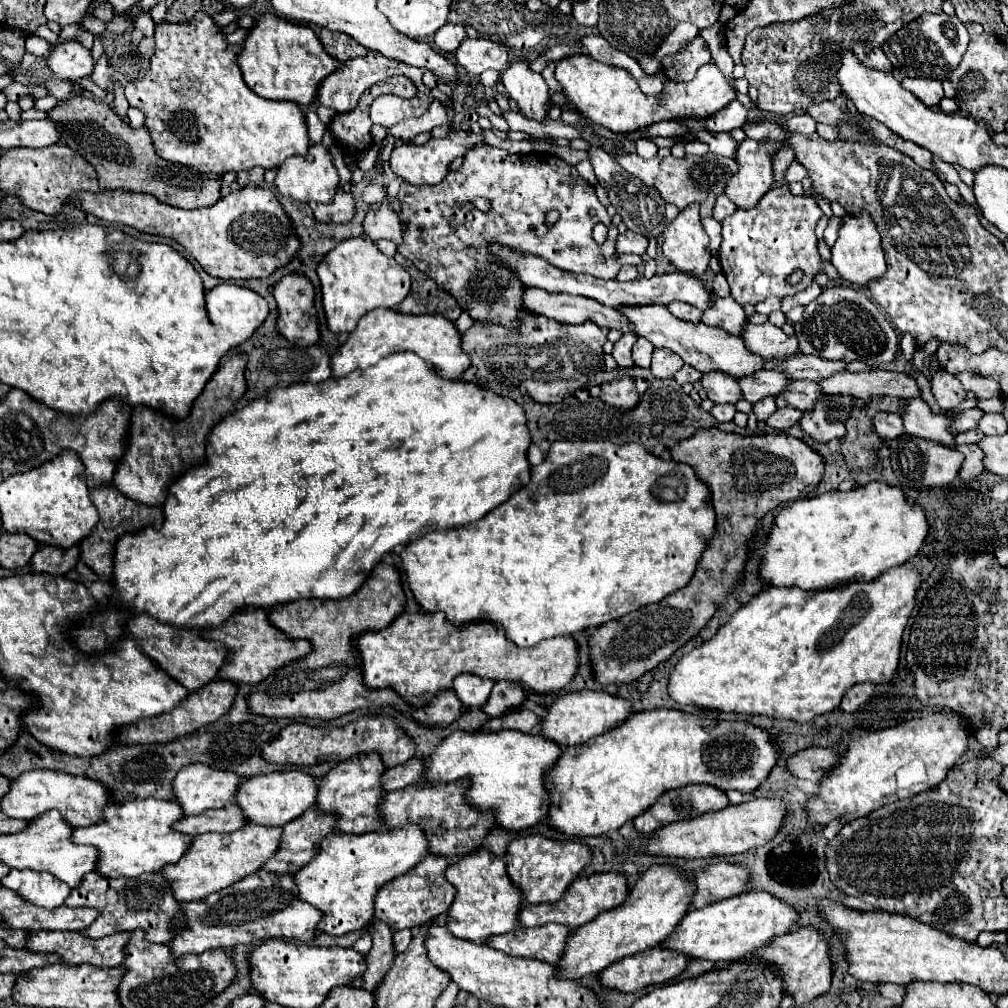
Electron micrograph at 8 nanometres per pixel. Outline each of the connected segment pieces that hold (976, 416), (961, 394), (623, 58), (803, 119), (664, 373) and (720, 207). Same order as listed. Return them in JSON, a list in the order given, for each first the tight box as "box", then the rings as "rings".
[{"box":[953,409,985,431],"rings":[[[965,409],[959,413],[957,419],[953,419],[953,431],[969,431],[969,429],[977,429],[981,415],[985,415],[981,409]]]},{"box":[931,369,967,409],"rings":[[[939,369],[931,379],[931,391],[941,409],[955,409],[965,401],[967,391],[963,385],[945,369]]]},{"box":[579,35,645,79],"rings":[[[589,35],[589,37],[581,37],[579,39],[579,45],[585,47],[585,51],[601,61],[601,63],[607,63],[607,65],[615,65],[615,67],[623,67],[627,69],[635,79],[641,79],[645,73],[643,69],[639,67],[639,63],[635,59],[631,59],[629,55],[625,55],[623,51],[617,51],[615,47],[611,47],[605,39],[601,39],[599,35]]]},{"box":[785,113,817,139],"rings":[[[797,113],[793,117],[789,117],[789,121],[785,121],[785,137],[789,139],[793,133],[801,133],[801,135],[813,135],[817,131],[817,121],[809,117],[809,113]]]},{"box":[651,349,683,379],"rings":[[[661,349],[653,351],[651,373],[657,379],[673,377],[681,367],[683,367],[683,363],[681,363],[681,359],[677,359],[677,355],[673,355],[673,351],[661,351]]]},{"box":[713,195,735,221],"rings":[[[721,195],[721,197],[717,197],[717,207],[713,209],[713,219],[717,219],[717,221],[723,221],[725,217],[729,217],[729,215],[733,215],[735,213],[735,205],[733,205],[733,201],[729,201],[727,199],[727,195]]]}]

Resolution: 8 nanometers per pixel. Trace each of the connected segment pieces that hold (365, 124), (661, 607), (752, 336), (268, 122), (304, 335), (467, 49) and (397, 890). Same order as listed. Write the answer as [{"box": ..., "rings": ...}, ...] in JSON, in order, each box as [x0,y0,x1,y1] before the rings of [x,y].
[{"box":[331,79,397,155],"rings":[[[389,79],[385,81],[387,85],[383,87],[381,85],[375,85],[375,87],[369,87],[361,99],[359,99],[359,105],[353,109],[353,111],[347,111],[347,113],[337,113],[335,119],[331,121],[331,131],[335,135],[335,139],[341,143],[341,147],[345,151],[349,151],[351,155],[357,155],[365,149],[371,147],[371,119],[369,119],[369,107],[373,103],[373,99],[381,93],[391,93],[389,89],[389,83],[397,83],[395,79]]]},{"box":[589,429,825,685],"rings":[[[701,429],[693,437],[675,445],[671,457],[677,463],[691,465],[697,479],[709,487],[717,515],[715,535],[707,543],[691,581],[683,589],[659,603],[645,605],[629,615],[599,625],[593,635],[589,635],[591,675],[601,685],[637,681],[695,637],[737,587],[747,561],[747,543],[763,515],[785,501],[811,493],[821,481],[825,469],[823,459],[809,445],[785,433],[745,437],[721,429]]]},{"box":[741,321,801,361],"rings":[[[769,321],[763,325],[749,323],[747,331],[741,337],[751,351],[759,351],[759,355],[769,361],[785,361],[787,357],[801,353],[797,337],[787,337],[783,329],[775,327]]]},{"box":[125,13,309,173],"rings":[[[197,13],[189,23],[157,23],[155,27],[155,51],[149,57],[149,71],[143,79],[131,81],[125,87],[125,95],[131,107],[145,113],[145,125],[157,143],[157,153],[173,163],[181,163],[197,169],[199,173],[243,171],[253,167],[273,169],[279,167],[287,157],[305,155],[309,147],[307,125],[303,111],[289,101],[267,101],[255,95],[245,81],[237,57],[241,45],[225,41],[225,33],[207,13]]]},{"box":[273,275,319,345],"rings":[[[285,275],[275,287],[273,297],[279,307],[277,329],[297,345],[313,345],[319,341],[319,325],[315,313],[315,289],[303,275]]]},{"box":[455,37,509,77],"rings":[[[467,37],[455,51],[455,63],[473,77],[481,75],[485,69],[505,71],[509,65],[509,51],[501,43]]]},{"box":[375,855,455,931],"rings":[[[427,855],[411,871],[385,883],[375,895],[375,917],[379,921],[387,923],[391,927],[391,931],[399,931],[405,927],[407,929],[421,927],[425,923],[431,923],[435,917],[447,913],[447,909],[451,907],[453,895],[455,895],[451,883],[443,875],[447,865],[449,865],[449,859],[437,857],[437,855]]]}]

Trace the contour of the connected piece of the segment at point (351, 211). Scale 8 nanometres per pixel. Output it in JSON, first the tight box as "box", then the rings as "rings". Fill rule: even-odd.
{"box":[313,191,355,223],"rings":[[[337,191],[331,203],[317,203],[313,215],[323,223],[347,223],[355,215],[355,197],[353,193]]]}

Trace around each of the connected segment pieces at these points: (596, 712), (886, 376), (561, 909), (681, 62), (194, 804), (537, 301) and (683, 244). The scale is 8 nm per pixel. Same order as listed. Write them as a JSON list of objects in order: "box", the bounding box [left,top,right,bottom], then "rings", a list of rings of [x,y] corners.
[{"box":[539,691,633,747],"rings":[[[569,691],[565,695],[561,695],[557,701],[553,701],[551,705],[545,705],[545,715],[541,717],[539,735],[561,747],[581,745],[581,743],[587,743],[591,737],[597,737],[597,735],[621,725],[627,719],[627,715],[631,715],[631,713],[633,711],[629,711],[629,703],[625,703],[625,699],[617,699],[609,693]]]},{"box":[819,369,921,399],"rings":[[[873,369],[871,373],[849,373],[837,375],[837,379],[825,379],[819,383],[827,395],[853,395],[869,399],[869,395],[893,395],[893,397],[921,397],[917,381],[905,373],[893,373],[883,369]]]},{"box":[519,873,627,929],"rings":[[[593,873],[587,877],[577,877],[565,891],[565,895],[555,903],[541,903],[541,905],[523,905],[519,911],[519,925],[521,927],[539,927],[547,923],[567,925],[577,929],[589,921],[593,921],[601,911],[613,909],[621,905],[627,897],[627,879],[617,873]]]},{"box":[661,37,711,81],"rings":[[[701,37],[693,39],[681,51],[661,59],[661,71],[671,81],[689,81],[697,69],[711,61],[711,51]]]},{"box":[171,763,239,815],"rings":[[[201,763],[183,767],[171,787],[175,801],[181,805],[183,815],[199,815],[205,809],[225,807],[233,803],[239,775],[231,771],[217,771]]]},{"box":[523,287,629,333],"rings":[[[537,287],[523,289],[523,305],[531,313],[545,315],[559,323],[585,323],[587,319],[597,323],[599,327],[607,329],[621,329],[629,333],[625,327],[625,319],[617,315],[617,309],[605,307],[595,299],[581,297],[581,295],[567,295],[567,293],[549,293]]]},{"box":[663,205,711,275],"rings":[[[699,205],[685,207],[665,229],[663,253],[683,273],[703,275],[711,253],[709,235],[705,233],[699,217]]]}]

